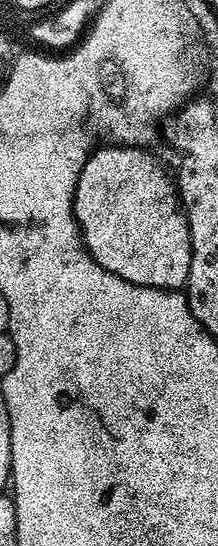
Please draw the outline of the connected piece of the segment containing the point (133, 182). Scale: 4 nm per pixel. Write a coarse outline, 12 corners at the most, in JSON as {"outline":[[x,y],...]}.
{"outline":[[99,146],[75,187],[87,252],[179,290],[191,235],[176,181],[139,146]]}

